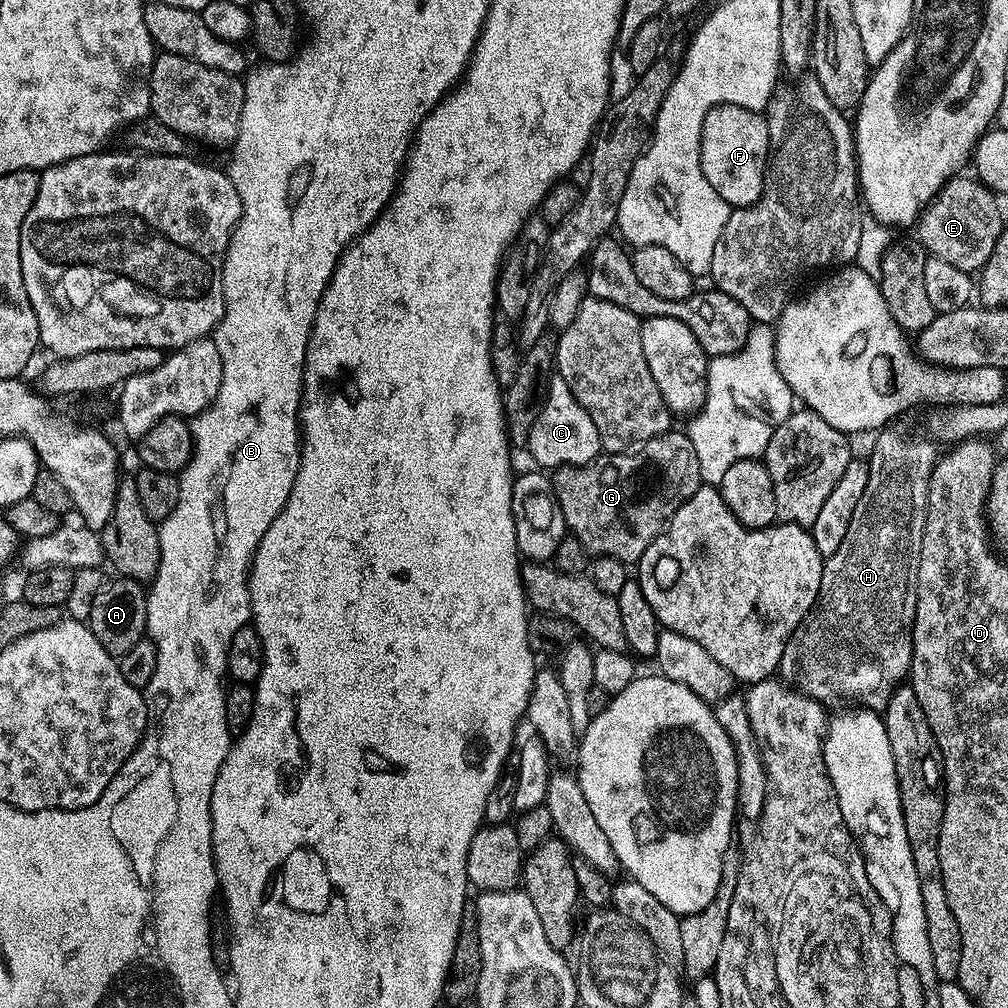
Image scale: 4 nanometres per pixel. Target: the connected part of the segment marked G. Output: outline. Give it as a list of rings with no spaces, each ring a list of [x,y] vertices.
[[[669,430],[663,432],[660,436],[655,436],[649,440],[645,440],[643,444],[633,447],[631,450],[623,452],[613,452],[611,454],[601,454],[588,464],[568,464],[565,468],[557,468],[551,473],[552,489],[556,495],[558,506],[562,510],[562,518],[564,519],[564,527],[574,538],[578,538],[578,542],[582,542],[582,546],[593,557],[609,556],[610,558],[618,558],[625,562],[639,561],[642,553],[647,550],[653,542],[659,538],[672,515],[682,507],[702,486],[700,479],[700,471],[698,470],[698,454],[694,454],[694,442],[690,442],[690,438],[683,431]]]

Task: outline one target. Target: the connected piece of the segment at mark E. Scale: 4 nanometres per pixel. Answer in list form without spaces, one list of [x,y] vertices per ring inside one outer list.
[[[964,174],[949,180],[924,209],[914,231],[929,256],[937,256],[942,258],[942,262],[950,262],[950,266],[958,266],[958,270],[976,274],[983,269],[990,254],[994,254],[994,246],[1006,224],[996,201],[997,193],[991,187],[972,180],[967,180]]]

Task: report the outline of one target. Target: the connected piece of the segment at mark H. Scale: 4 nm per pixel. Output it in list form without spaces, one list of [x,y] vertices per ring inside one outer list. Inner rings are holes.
[[[888,426],[875,437],[876,445],[872,448],[872,456],[867,457],[868,481],[866,494],[862,494],[862,502],[858,502],[858,510],[854,510],[854,518],[850,518],[850,526],[846,530],[846,538],[842,538],[842,546],[834,550],[832,556],[824,561],[822,582],[818,590],[816,604],[807,618],[794,630],[792,637],[786,642],[786,650],[780,659],[779,675],[791,684],[798,692],[803,692],[811,700],[819,700],[825,706],[859,706],[873,710],[883,710],[890,702],[892,692],[901,687],[909,679],[912,670],[912,623],[916,617],[916,567],[920,561],[922,534],[926,526],[926,510],[928,509],[928,479],[938,459],[937,445],[931,439],[916,440],[912,432],[903,432],[896,426]]]

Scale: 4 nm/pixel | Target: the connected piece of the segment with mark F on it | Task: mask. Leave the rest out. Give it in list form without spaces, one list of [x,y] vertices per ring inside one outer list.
[[[720,104],[714,110],[710,110],[710,114],[706,114],[706,118],[702,122],[702,142],[700,143],[700,161],[702,162],[702,174],[706,174],[706,182],[710,182],[710,186],[714,186],[714,190],[718,190],[718,194],[734,208],[745,208],[754,202],[758,202],[758,198],[764,189],[764,172],[768,168],[768,121],[761,113],[751,112],[745,108],[739,108],[733,104]]]

